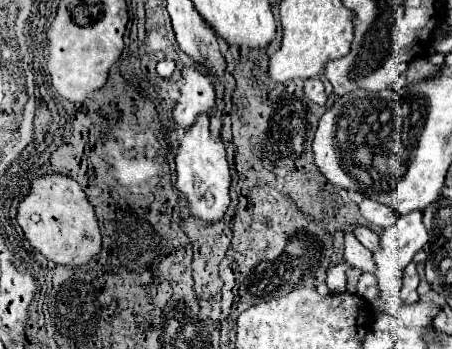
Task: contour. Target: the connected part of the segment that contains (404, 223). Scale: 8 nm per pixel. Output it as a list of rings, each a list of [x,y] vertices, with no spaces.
[[[415,210],[407,216],[399,216],[397,222],[389,228],[383,230],[383,234],[379,236],[379,248],[373,252],[373,262],[375,262],[375,278],[377,278],[377,288],[381,292],[381,298],[385,300],[385,312],[387,314],[395,314],[403,300],[399,296],[401,288],[403,288],[403,274],[405,274],[405,268],[409,266],[409,262],[413,260],[413,256],[427,244],[429,236],[427,236],[427,230],[421,222],[423,218],[423,212],[421,210]]]

